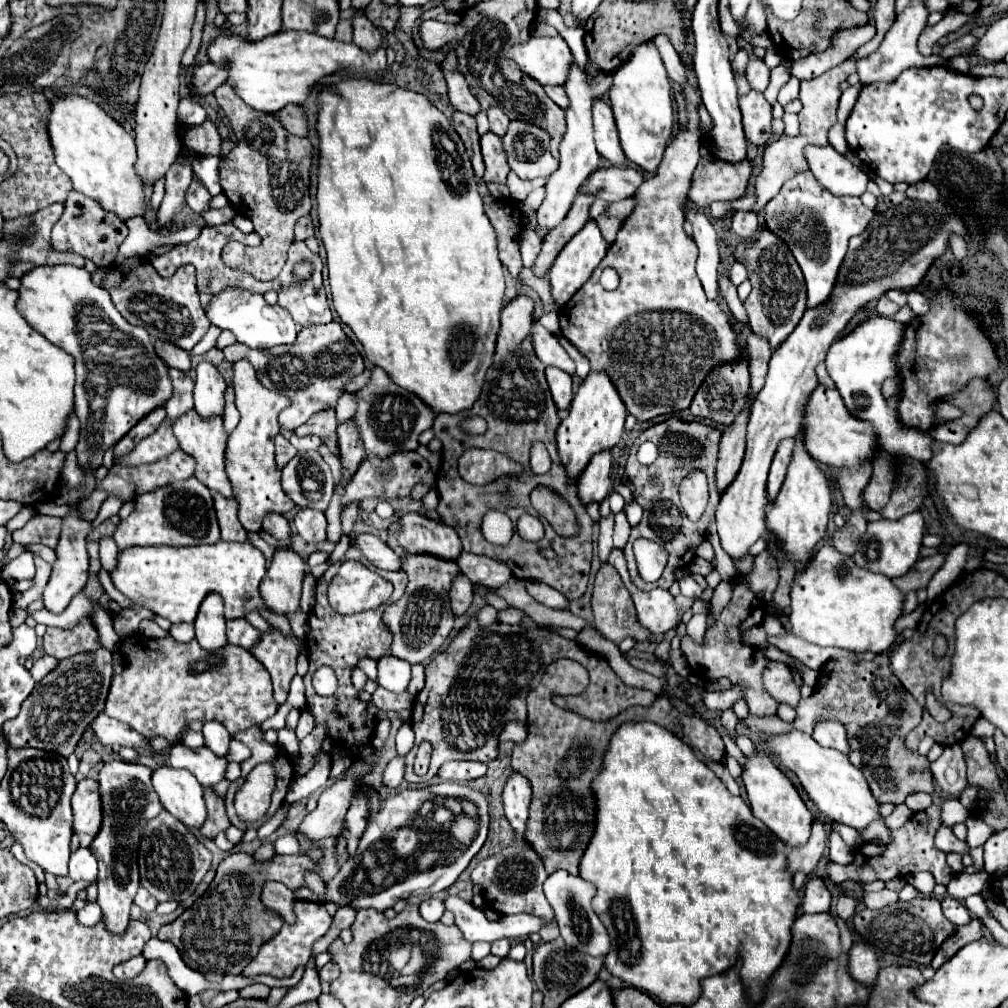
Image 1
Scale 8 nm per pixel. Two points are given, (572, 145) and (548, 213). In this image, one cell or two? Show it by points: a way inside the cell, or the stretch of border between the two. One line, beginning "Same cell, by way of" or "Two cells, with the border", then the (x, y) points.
Same cell, by way of (562, 178)

